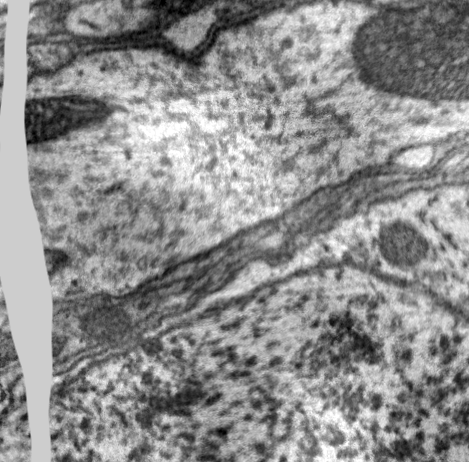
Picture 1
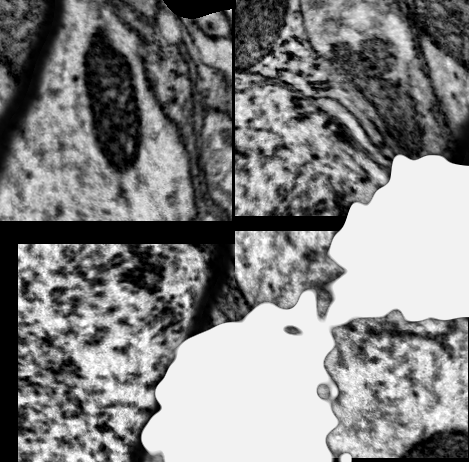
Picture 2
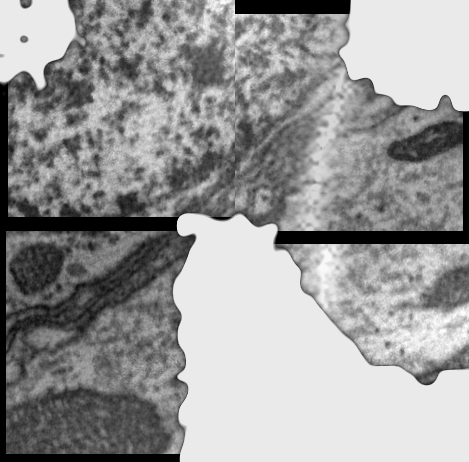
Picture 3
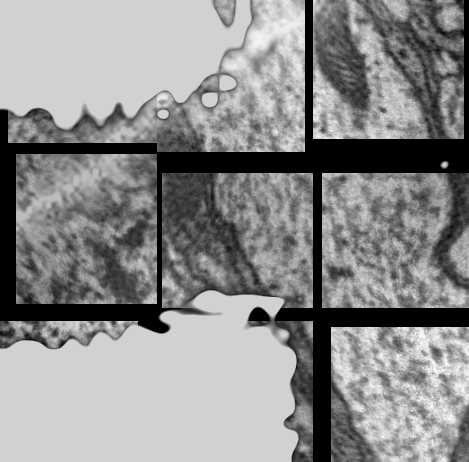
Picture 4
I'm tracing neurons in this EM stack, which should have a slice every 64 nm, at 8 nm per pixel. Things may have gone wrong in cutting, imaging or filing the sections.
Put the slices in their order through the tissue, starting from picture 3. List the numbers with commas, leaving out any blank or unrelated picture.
3, 4, 1, 2

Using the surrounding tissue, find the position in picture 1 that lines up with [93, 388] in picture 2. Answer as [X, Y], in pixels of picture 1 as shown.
[267, 456]

